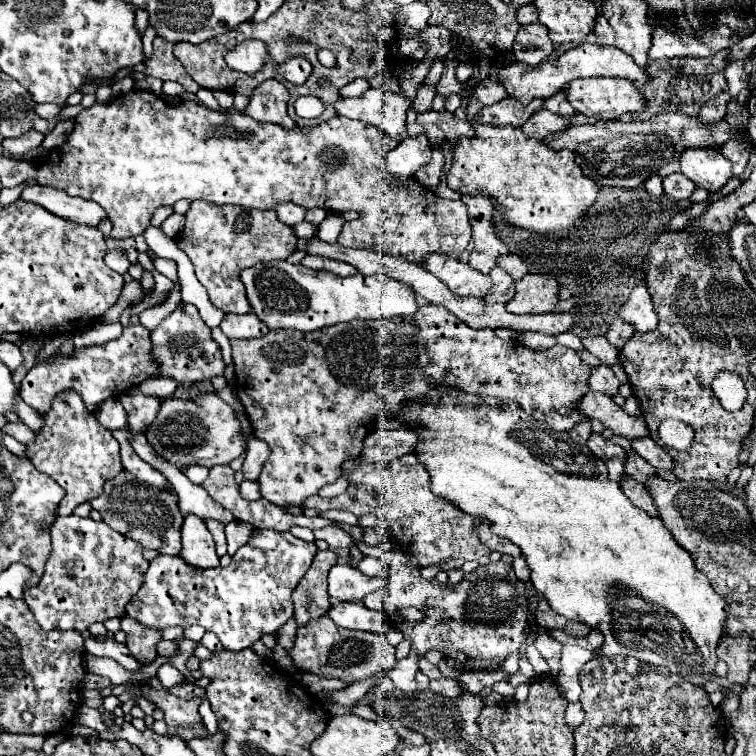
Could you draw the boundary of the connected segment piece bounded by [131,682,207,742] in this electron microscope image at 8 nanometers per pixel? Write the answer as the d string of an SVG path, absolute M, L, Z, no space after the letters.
M135 682L131 688L141 690L141 696L153 702L165 714L167 736L179 736L181 740L187 742L193 738L203 738L207 734L205 726L201 724L201 716L197 712L201 698L183 700L165 690L153 688L149 682L141 682L141 684Z

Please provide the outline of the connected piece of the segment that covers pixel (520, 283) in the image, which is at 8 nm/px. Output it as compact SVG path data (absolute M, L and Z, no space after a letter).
M527 274L517 280L517 292L507 304L511 314L549 314L559 302L559 282L545 274Z

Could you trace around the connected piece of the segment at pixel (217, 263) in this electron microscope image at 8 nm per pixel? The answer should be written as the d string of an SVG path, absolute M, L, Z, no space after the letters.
M195 200L185 218L187 240L178 240L176 244L191 258L195 276L207 288L209 300L223 312L247 314L251 310L239 280L241 270L269 260L285 260L297 246L295 234L275 216L275 210L249 210Z

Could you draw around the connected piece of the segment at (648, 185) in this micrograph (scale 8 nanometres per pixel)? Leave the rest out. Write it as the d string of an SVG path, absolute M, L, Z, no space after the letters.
M653 175L645 182L645 189L650 196L661 197L663 195L662 178Z

